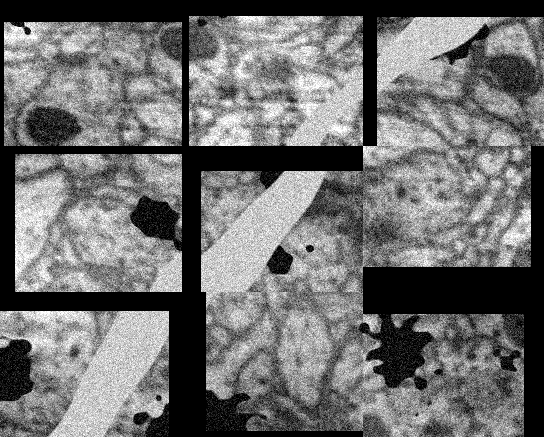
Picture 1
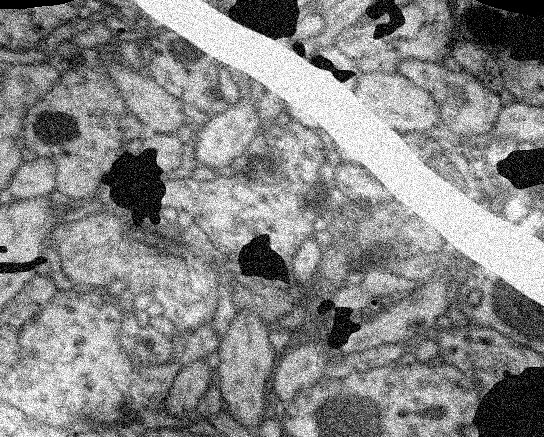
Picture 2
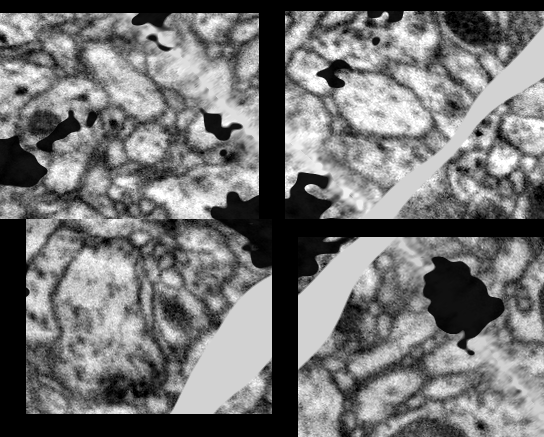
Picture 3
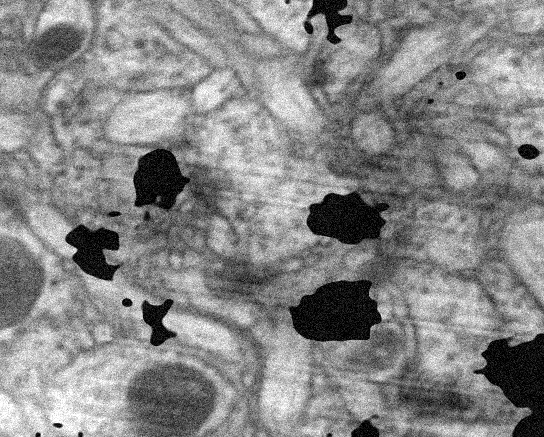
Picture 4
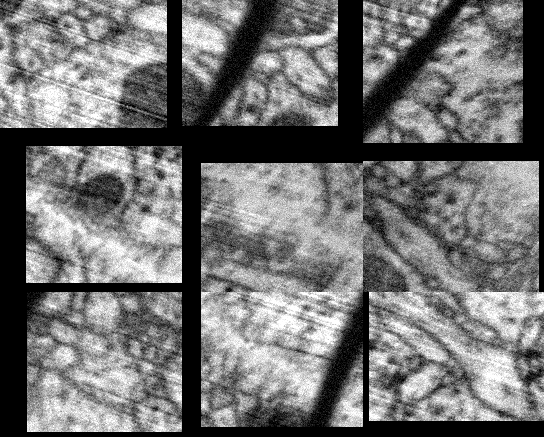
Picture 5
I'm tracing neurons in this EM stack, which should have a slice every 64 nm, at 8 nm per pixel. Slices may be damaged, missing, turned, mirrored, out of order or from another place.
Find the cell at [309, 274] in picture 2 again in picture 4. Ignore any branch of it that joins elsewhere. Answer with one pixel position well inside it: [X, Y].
[220, 235]

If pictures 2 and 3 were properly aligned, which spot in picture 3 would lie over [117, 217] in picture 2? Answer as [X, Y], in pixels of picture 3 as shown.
[99, 210]

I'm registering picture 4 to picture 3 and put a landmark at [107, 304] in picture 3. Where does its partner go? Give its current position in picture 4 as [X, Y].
[452, 334]

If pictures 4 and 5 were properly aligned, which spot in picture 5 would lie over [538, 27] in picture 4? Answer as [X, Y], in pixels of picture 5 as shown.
[514, 22]

